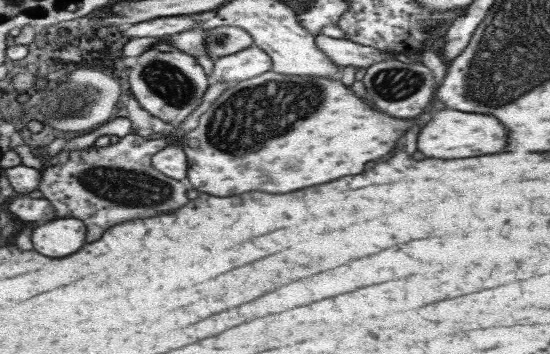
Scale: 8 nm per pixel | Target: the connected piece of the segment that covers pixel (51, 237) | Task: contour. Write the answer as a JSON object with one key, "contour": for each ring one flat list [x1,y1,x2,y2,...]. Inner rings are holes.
{"contour":[[58,219,32,231,34,249,46,257,66,257,84,245,86,227,78,219]]}

